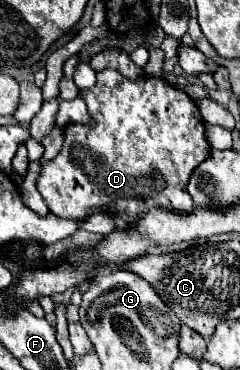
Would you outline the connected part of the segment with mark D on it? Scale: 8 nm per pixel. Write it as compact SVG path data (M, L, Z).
M108 68L98 72L98 82L92 88L80 90L80 96L84 98L96 124L94 128L84 124L68 124L64 128L64 144L60 154L54 160L42 164L36 186L50 212L58 218L70 220L86 220L96 212L116 212L126 222L134 222L136 216L146 214L146 210L154 206L190 212L194 202L186 190L186 184L192 170L210 156L210 142L206 140L206 128L200 110L192 108L188 94L176 90L162 78L144 74L142 78L128 80L116 70Z

